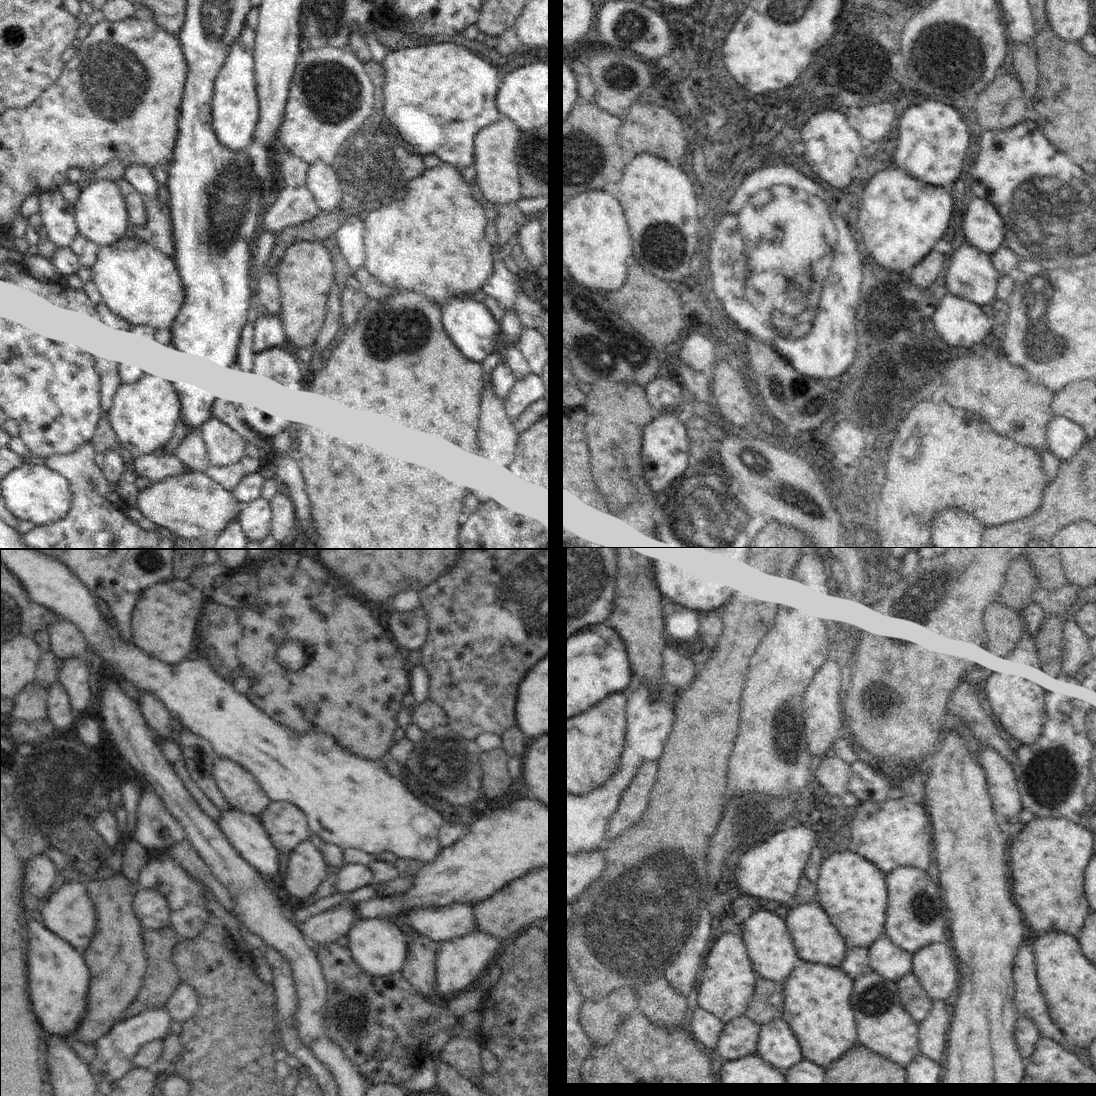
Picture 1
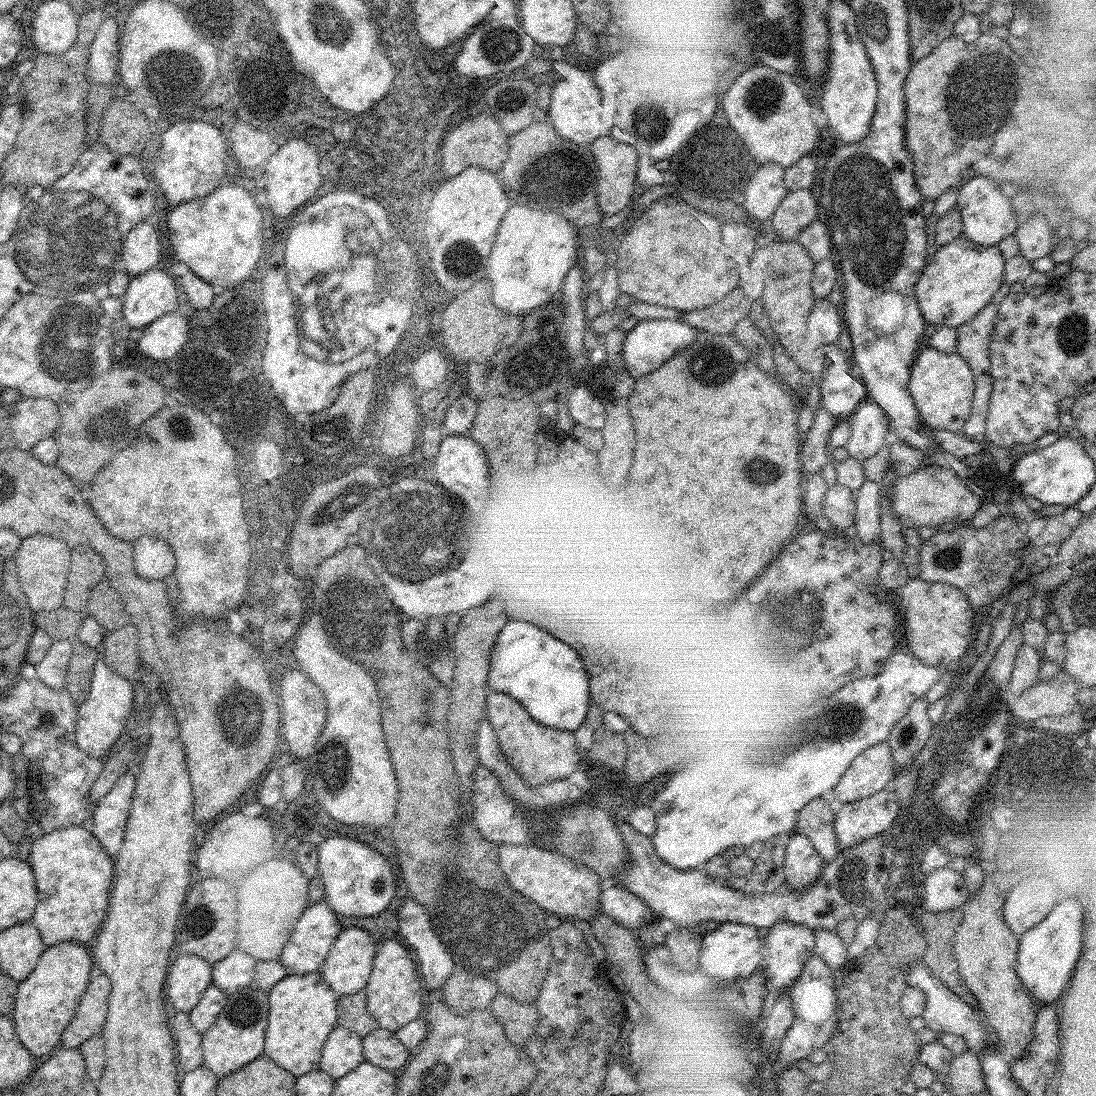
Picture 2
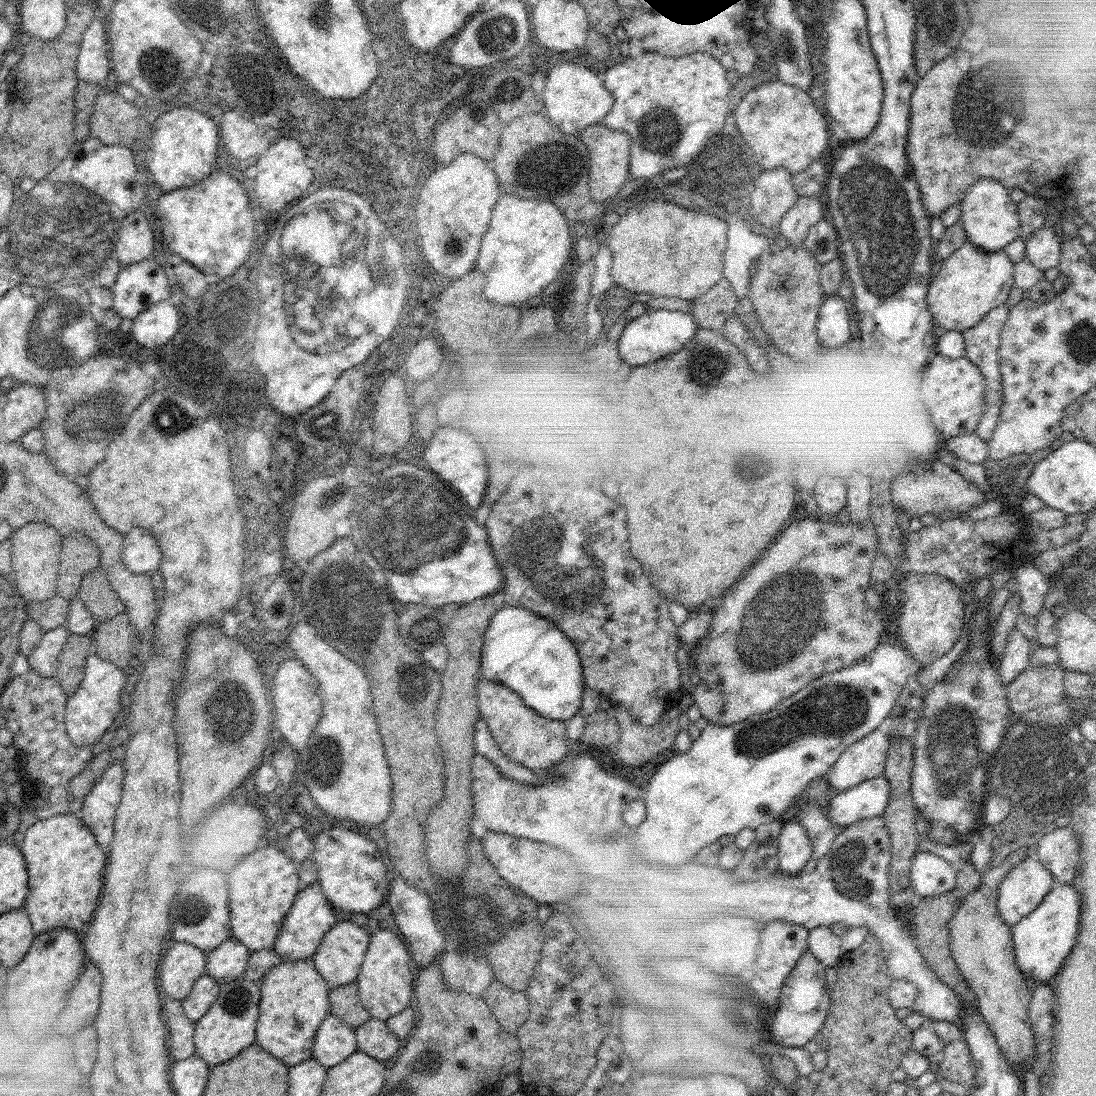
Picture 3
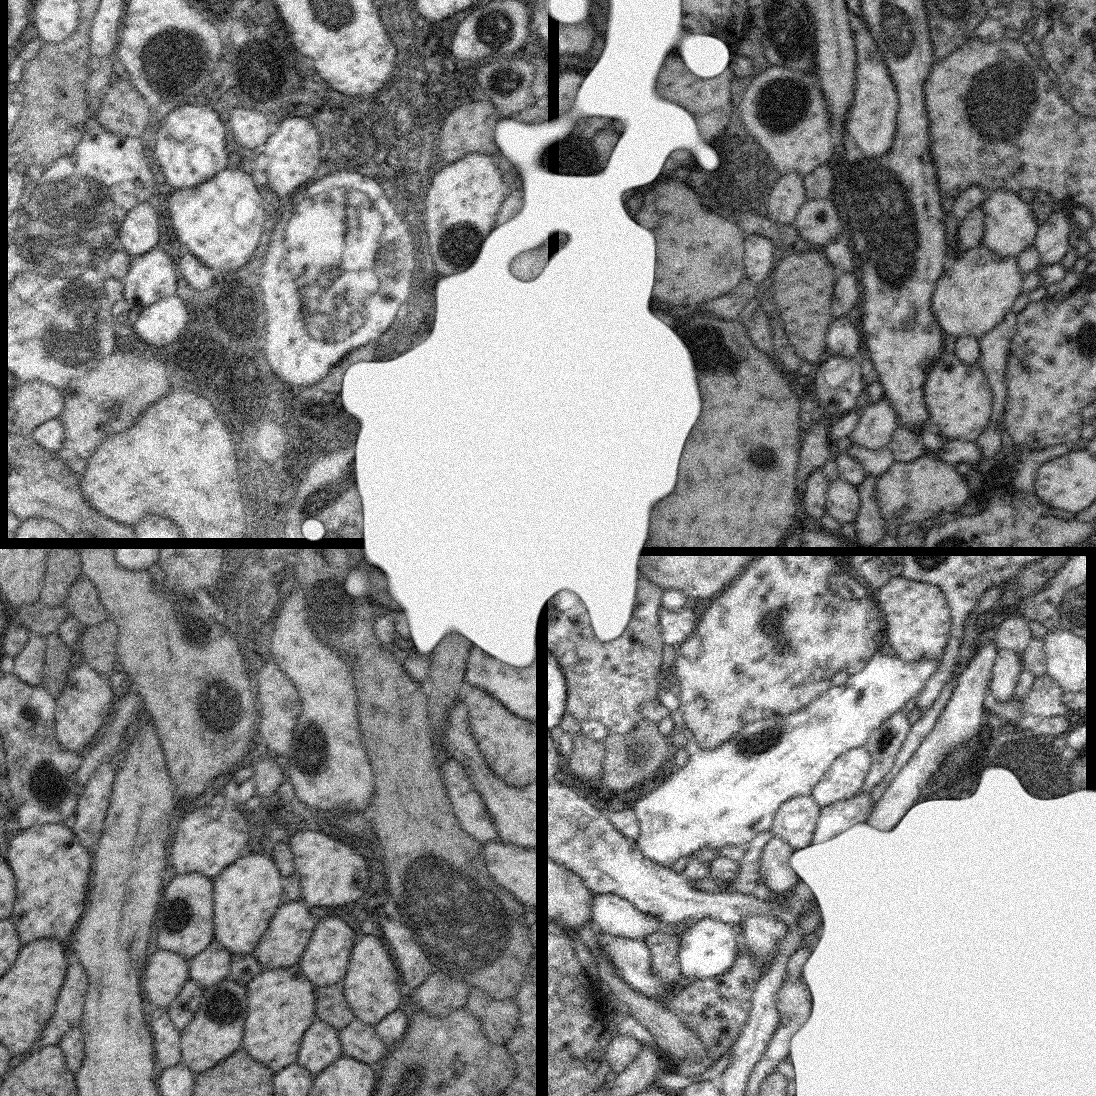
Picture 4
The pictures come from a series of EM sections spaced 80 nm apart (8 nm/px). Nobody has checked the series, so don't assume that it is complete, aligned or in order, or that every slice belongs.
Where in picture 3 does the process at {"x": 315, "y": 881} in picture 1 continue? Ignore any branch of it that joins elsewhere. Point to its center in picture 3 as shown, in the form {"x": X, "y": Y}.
{"x": 795, "y": 849}

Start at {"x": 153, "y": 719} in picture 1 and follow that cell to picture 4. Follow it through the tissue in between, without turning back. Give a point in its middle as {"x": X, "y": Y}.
{"x": 1014, "y": 534}

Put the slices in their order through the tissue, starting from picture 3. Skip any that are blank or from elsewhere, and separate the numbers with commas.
3, 2, 4, 1

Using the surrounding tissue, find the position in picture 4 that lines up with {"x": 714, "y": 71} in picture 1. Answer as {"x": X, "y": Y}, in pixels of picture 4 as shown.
{"x": 409, "y": 75}

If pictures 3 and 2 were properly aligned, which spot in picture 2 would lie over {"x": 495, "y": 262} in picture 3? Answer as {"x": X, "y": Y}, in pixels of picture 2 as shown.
{"x": 504, "y": 270}

